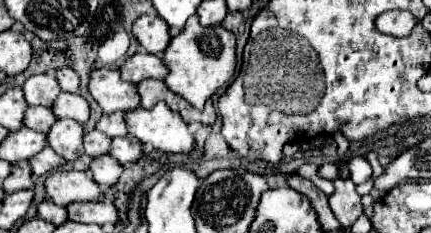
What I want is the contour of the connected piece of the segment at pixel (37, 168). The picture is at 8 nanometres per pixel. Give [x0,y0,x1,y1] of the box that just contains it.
[29,146,67,176]

